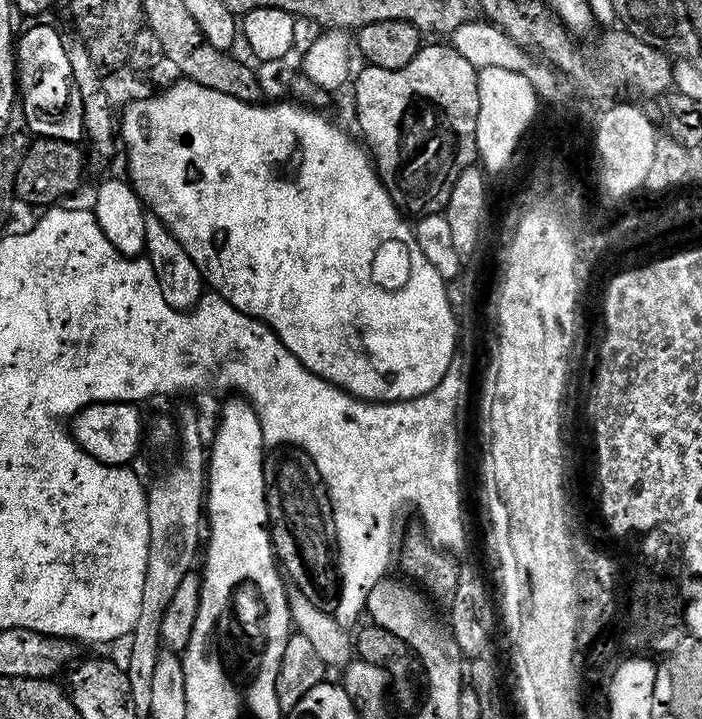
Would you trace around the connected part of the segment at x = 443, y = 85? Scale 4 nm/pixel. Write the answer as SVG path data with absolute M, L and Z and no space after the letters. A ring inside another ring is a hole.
M432 42L429 48L428 45L421 47L414 62L402 70L382 70L371 66L365 69L356 80L356 116L368 139L367 147L374 157L384 187L392 195L397 208L408 214L413 212L416 218L443 213L451 202L452 188L461 173L478 156L476 112L480 108L480 72L466 62L456 48L444 42Z

